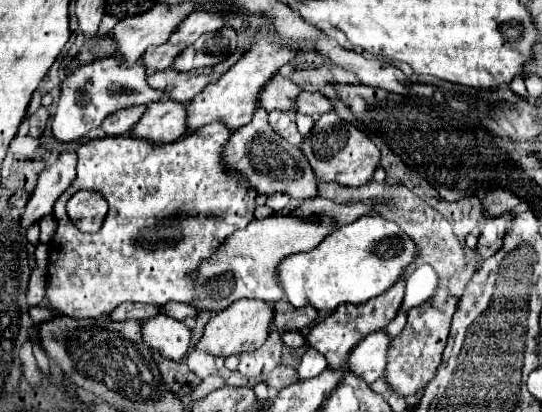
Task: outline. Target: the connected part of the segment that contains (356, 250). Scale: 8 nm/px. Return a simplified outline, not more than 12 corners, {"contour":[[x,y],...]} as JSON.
{"contour":[[381,215],[277,265],[293,307],[387,291],[415,257]]}

